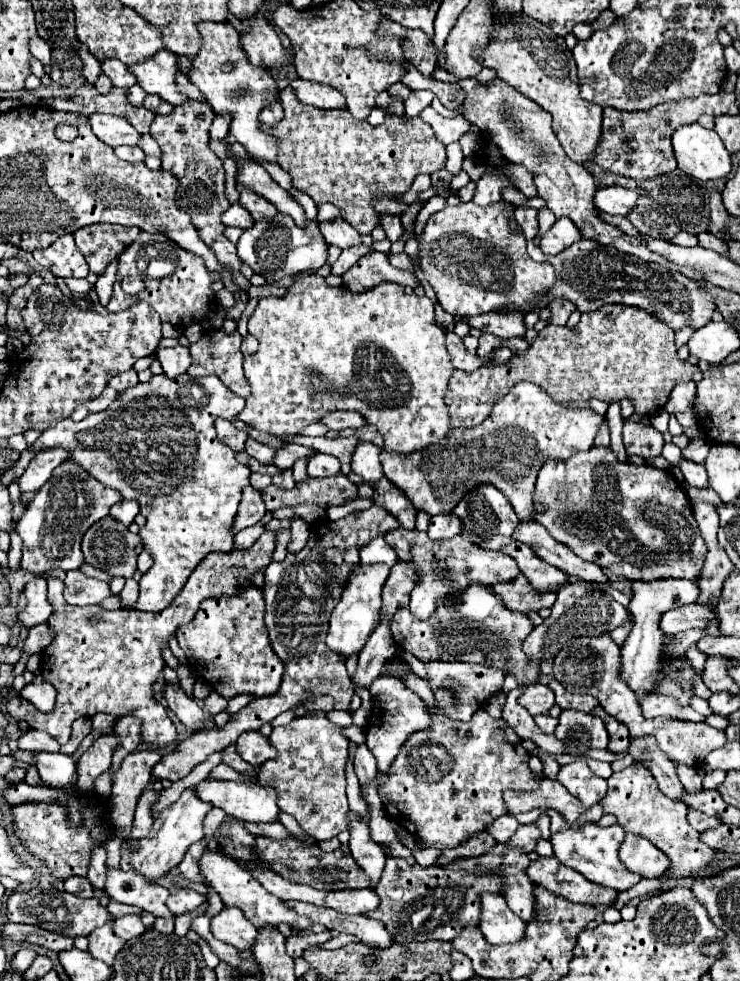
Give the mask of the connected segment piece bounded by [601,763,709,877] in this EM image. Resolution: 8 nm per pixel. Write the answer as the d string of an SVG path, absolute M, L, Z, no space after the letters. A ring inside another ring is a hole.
M633 763L621 773L609 777L609 791L601 799L603 813L615 815L617 823L625 833L633 833L649 839L657 849L661 849L671 859L671 869L667 875L675 877L697 877L709 869L709 849L699 841L699 831L695 831L687 819L687 805L669 799L657 785L655 777L641 763ZM703 857L703 861L701 861Z

